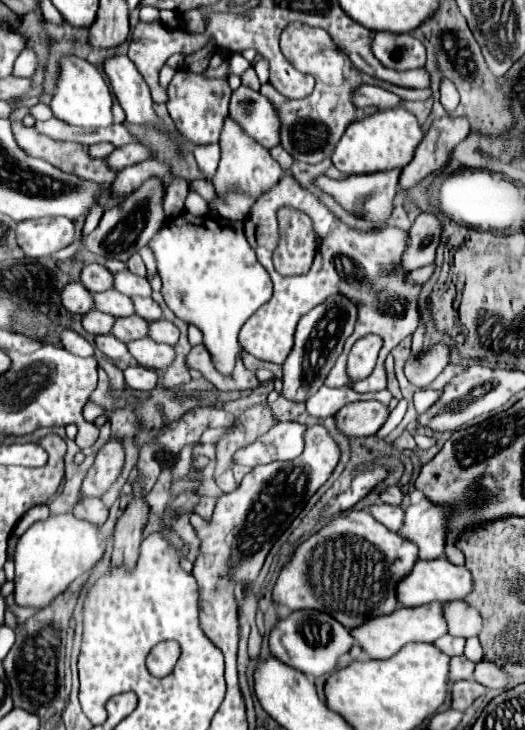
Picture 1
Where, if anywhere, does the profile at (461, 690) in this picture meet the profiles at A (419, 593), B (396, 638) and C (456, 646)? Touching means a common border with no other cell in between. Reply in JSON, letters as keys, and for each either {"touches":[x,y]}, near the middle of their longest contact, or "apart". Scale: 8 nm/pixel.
{"A":"apart","B":"apart","C":"apart"}

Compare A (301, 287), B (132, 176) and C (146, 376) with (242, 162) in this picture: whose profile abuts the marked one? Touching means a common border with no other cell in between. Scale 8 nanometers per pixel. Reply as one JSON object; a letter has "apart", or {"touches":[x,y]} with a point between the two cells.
{"A":{"touches":[272,187]},"B":"apart","C":"apart"}

